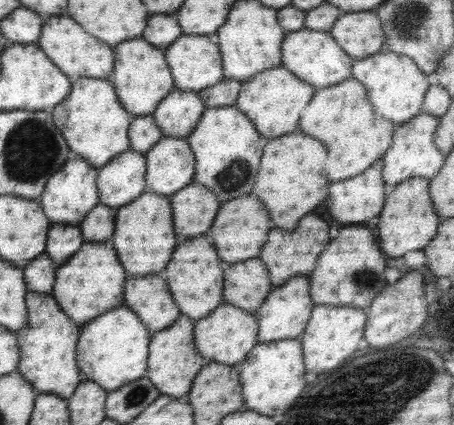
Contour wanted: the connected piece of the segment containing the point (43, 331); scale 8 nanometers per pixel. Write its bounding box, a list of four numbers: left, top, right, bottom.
[16,291,82,399]

